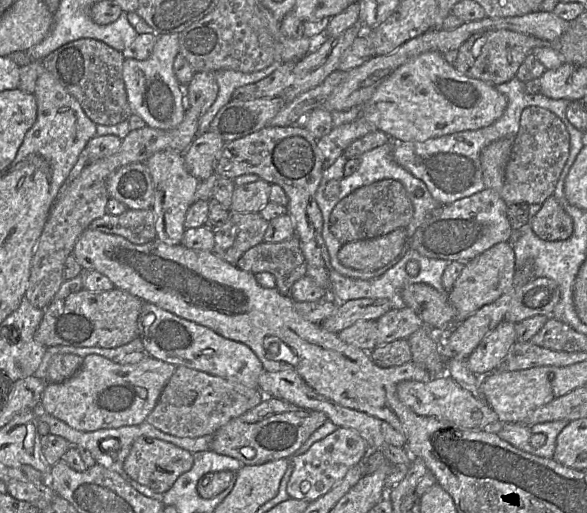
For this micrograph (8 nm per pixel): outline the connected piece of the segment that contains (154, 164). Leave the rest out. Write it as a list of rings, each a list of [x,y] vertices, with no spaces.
[[[173,150],[156,152],[145,162],[152,178],[154,201],[152,210],[155,214],[155,230],[158,240],[177,245],[182,241],[185,231],[184,221],[200,180],[186,168],[184,154]]]

